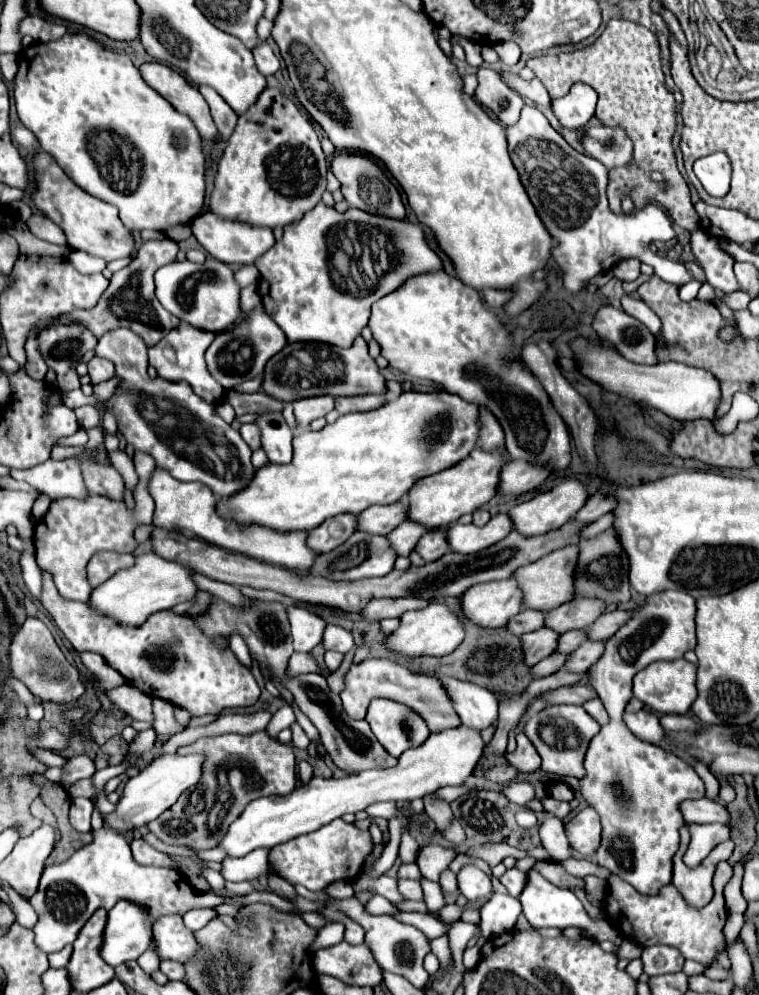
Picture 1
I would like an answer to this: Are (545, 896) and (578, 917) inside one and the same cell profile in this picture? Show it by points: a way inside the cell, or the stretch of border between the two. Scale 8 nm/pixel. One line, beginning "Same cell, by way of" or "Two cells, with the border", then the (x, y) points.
Same cell, by way of (561, 910)

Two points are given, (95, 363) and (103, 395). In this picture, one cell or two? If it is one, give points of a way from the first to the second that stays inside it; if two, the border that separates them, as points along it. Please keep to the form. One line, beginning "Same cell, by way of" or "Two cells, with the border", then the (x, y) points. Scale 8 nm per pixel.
Two cells, with the border (93, 386), (113, 379), (116, 376)

